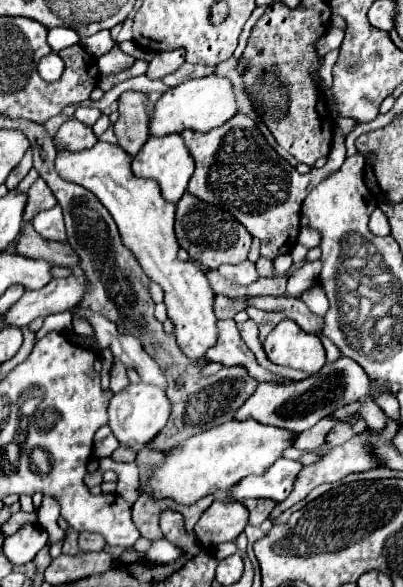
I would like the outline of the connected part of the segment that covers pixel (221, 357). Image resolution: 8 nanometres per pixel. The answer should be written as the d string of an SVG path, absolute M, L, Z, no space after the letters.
M232 319L218 321L218 331L220 331L220 339L218 339L216 347L208 349L208 355L206 355L208 361L222 363L224 367L244 367L248 371L248 375L258 383L268 383L268 381L284 383L284 381L288 381L286 377L276 375L276 373L258 365L254 353L242 341L242 337L236 329L236 323Z

